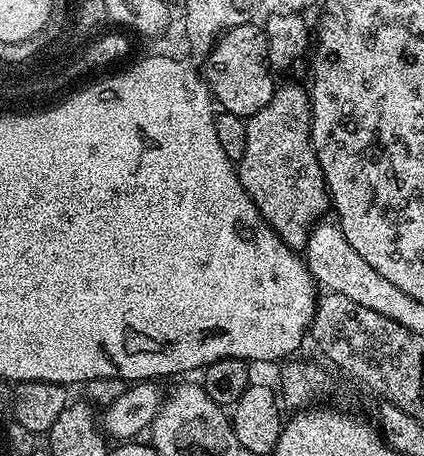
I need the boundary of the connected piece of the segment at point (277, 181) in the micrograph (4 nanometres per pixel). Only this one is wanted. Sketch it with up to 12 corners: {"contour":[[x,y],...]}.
{"contour":[[308,89],[246,121],[239,180],[287,248],[331,206]]}

